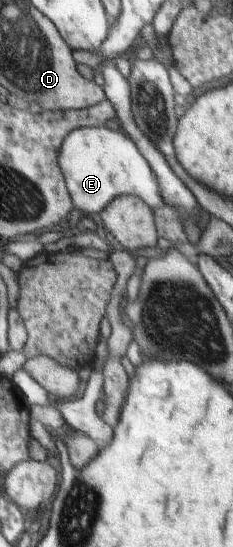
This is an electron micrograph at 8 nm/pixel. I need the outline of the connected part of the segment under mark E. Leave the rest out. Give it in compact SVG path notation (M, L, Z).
M87 126L70 131L61 143L58 163L74 208L86 216L100 213L122 195L136 197L148 208L164 207L165 199L154 169L122 129L112 131L104 126Z

